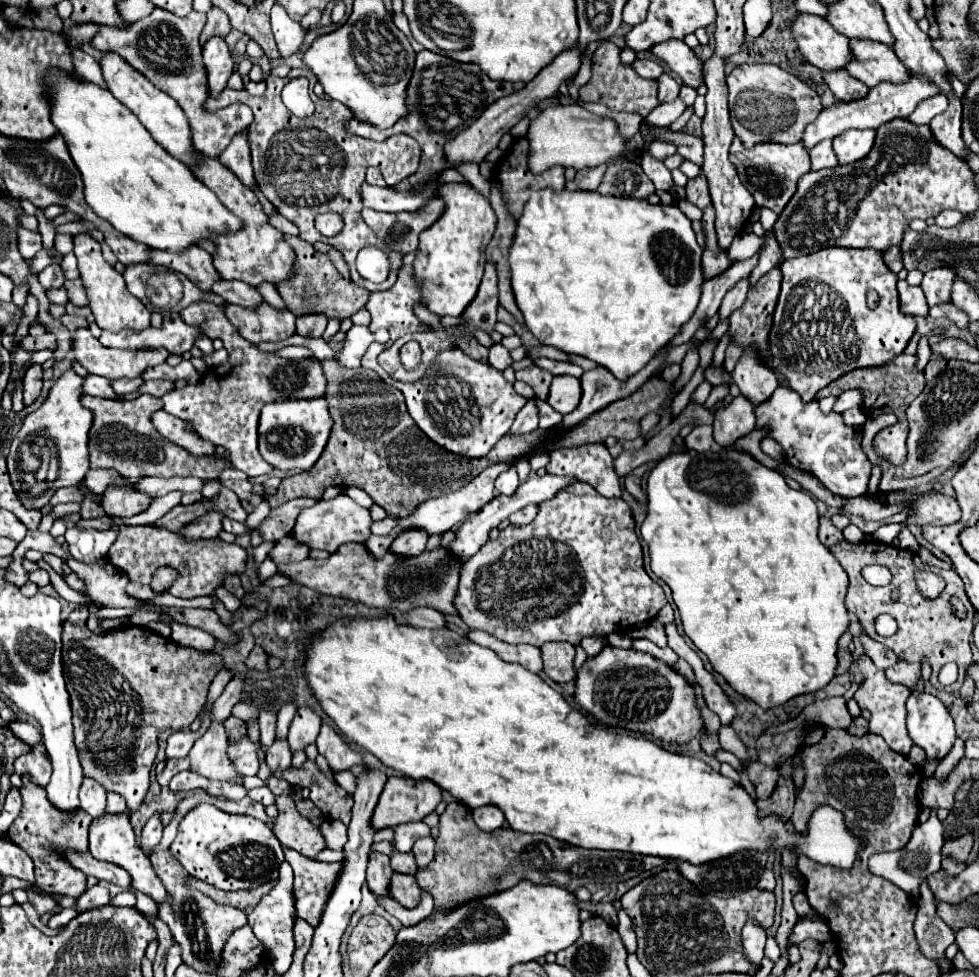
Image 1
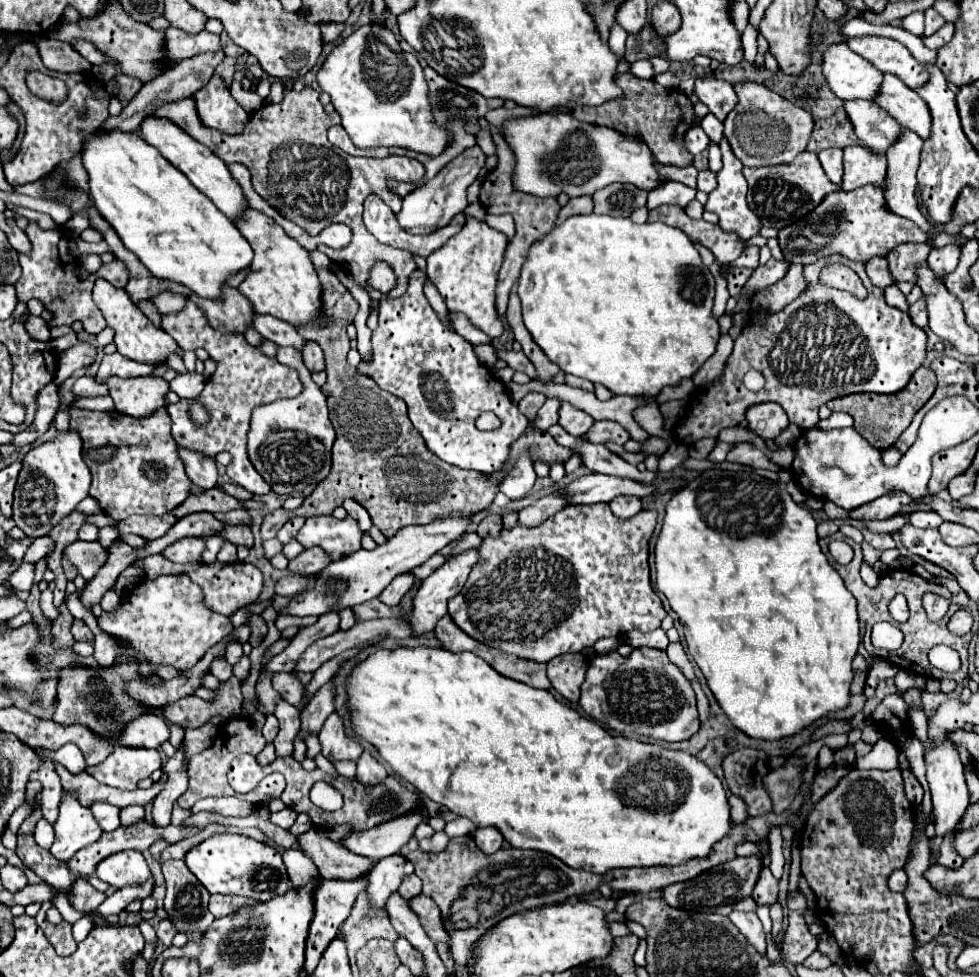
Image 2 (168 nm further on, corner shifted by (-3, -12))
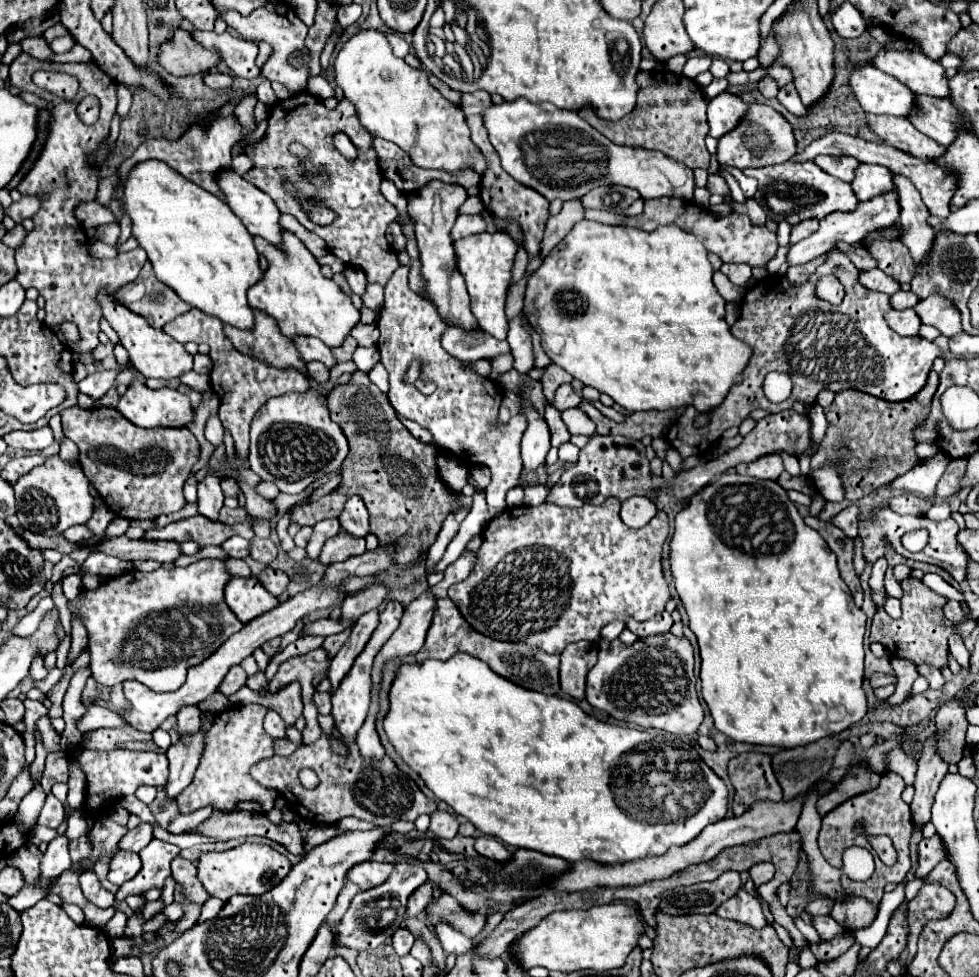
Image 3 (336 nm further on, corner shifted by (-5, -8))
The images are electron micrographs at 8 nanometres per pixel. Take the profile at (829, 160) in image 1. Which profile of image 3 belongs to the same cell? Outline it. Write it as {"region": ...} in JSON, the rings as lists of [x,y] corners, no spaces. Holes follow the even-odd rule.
{"region":[[[817,156],[815,158],[817,166],[823,168],[827,174],[843,180],[843,182],[851,182],[855,176],[855,168],[857,168],[857,160],[853,160],[851,156]]]}

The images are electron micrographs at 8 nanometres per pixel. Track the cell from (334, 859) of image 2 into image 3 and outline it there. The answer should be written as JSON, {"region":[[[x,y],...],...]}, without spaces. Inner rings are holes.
{"region":[[[367,860],[367,862],[361,862],[361,864],[355,864],[347,876],[345,876],[345,882],[353,882],[357,884],[359,888],[363,890],[369,890],[377,884],[383,884],[385,882],[385,876],[389,876],[393,864],[387,864],[387,862],[373,862],[373,860]]]}

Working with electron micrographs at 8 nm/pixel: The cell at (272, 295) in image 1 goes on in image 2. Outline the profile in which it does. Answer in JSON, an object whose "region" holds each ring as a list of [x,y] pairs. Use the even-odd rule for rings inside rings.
{"region":[[[279,348],[275,358],[299,372],[303,392],[297,398],[277,400],[277,402],[255,408],[253,418],[251,418],[249,438],[247,438],[247,454],[249,454],[249,460],[255,466],[255,470],[263,476],[263,480],[271,486],[273,492],[291,496],[293,492],[303,492],[307,486],[319,484],[331,472],[331,448],[335,442],[335,430],[333,430],[333,424],[329,420],[325,396],[323,396],[321,388],[311,380],[311,372],[307,372],[303,358],[301,358],[301,352],[297,352],[295,348]]]}

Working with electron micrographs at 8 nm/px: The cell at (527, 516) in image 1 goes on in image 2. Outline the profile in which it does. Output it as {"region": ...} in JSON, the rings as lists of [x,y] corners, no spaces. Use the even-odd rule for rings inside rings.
{"region":[[[551,492],[549,496],[543,496],[543,498],[539,498],[537,502],[533,502],[531,506],[523,508],[523,510],[519,512],[519,522],[521,522],[523,526],[533,528],[533,526],[541,524],[543,520],[547,520],[549,516],[553,516],[555,512],[563,510],[565,506],[569,506],[567,500],[563,500],[563,496],[555,496],[555,492]]]}

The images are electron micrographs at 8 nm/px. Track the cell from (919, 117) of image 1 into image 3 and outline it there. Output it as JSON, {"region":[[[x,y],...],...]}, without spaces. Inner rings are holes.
{"region":[[[897,188],[883,192],[867,202],[859,202],[857,208],[853,212],[831,212],[821,220],[821,226],[815,234],[811,234],[809,238],[797,242],[791,246],[789,254],[787,254],[787,264],[795,266],[795,264],[805,264],[817,256],[823,256],[825,252],[829,252],[831,248],[837,246],[837,242],[847,242],[847,244],[857,244],[861,242],[869,232],[877,230],[877,228],[885,228],[891,226],[899,220],[899,200],[897,200]]]}

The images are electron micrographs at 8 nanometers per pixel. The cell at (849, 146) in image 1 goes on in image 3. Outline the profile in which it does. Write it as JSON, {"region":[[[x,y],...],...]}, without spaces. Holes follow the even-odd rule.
{"region":[[[861,162],[857,166],[851,188],[859,200],[869,200],[869,198],[879,196],[881,192],[893,188],[893,174],[885,166]]]}

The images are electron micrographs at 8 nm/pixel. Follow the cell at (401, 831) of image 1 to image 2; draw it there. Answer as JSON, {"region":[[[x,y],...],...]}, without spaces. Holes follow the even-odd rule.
{"region":[[[389,856],[379,860],[373,870],[369,872],[369,886],[367,886],[367,898],[371,908],[385,910],[387,898],[397,892],[399,884],[405,876],[413,874],[413,864],[405,860],[403,856]]]}

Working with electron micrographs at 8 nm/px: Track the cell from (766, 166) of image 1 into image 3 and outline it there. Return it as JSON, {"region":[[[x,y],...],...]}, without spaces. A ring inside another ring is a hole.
{"region":[[[813,160],[807,162],[785,162],[765,168],[747,168],[747,176],[757,178],[759,186],[755,192],[757,204],[767,210],[769,218],[775,222],[787,220],[791,226],[807,218],[823,218],[835,210],[853,210],[857,208],[857,196],[851,190],[851,184],[841,182],[827,172],[823,172]]]}

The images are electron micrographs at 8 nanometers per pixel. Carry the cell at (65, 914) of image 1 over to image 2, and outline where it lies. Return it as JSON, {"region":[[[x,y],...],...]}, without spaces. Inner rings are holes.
{"region":[[[87,916],[82,917],[72,924],[72,934],[75,941],[77,943],[83,941],[93,927],[93,922]]]}

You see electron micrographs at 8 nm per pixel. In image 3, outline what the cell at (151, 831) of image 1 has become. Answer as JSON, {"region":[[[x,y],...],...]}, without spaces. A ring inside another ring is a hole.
{"region":[[[185,706],[181,708],[181,712],[177,712],[177,732],[179,736],[185,734],[197,734],[197,730],[201,728],[201,718],[199,718],[201,710],[197,706]]]}

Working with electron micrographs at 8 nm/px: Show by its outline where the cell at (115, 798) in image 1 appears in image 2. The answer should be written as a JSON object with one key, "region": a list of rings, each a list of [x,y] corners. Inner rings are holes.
{"region":[[[127,806],[121,810],[121,824],[123,826],[131,826],[143,818],[145,818],[145,808],[141,808],[141,806]]]}

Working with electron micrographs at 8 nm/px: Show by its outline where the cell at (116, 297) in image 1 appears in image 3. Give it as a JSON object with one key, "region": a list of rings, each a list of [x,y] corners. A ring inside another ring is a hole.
{"region":[[[101,288],[97,294],[97,302],[103,310],[105,320],[115,328],[115,332],[119,334],[119,342],[127,348],[129,352],[129,360],[131,366],[137,368],[145,378],[179,378],[181,372],[191,370],[193,368],[193,356],[185,350],[183,344],[179,344],[177,340],[173,340],[169,334],[165,334],[159,328],[153,328],[143,316],[131,312],[129,308],[125,308],[115,296],[113,292],[109,292],[107,288]]]}

